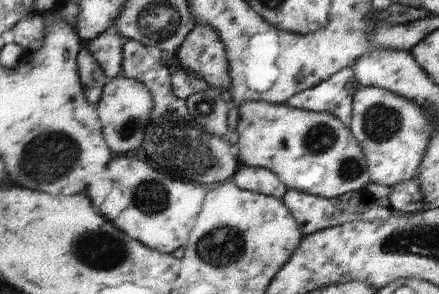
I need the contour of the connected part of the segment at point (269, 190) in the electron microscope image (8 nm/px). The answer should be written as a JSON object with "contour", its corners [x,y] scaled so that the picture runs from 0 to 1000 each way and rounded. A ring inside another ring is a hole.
{"contour":[[[547,565],[526,612],[540,639],[642,680],[656,639],[615,578],[599,568]]]}

